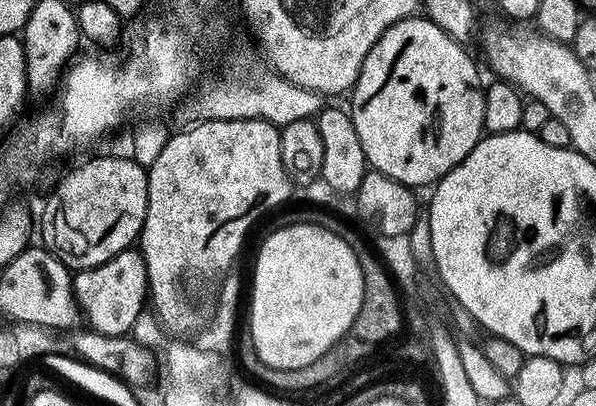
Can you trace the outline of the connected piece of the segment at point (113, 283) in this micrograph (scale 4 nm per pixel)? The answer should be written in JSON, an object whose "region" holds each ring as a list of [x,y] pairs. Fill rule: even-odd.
{"region":[[[129,248],[106,260],[106,264],[98,264],[89,270],[77,270],[72,279],[72,292],[83,321],[91,329],[110,337],[127,335],[138,314],[146,309],[146,299],[149,297],[144,257],[139,249]]]}

